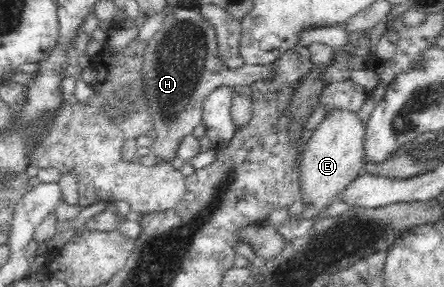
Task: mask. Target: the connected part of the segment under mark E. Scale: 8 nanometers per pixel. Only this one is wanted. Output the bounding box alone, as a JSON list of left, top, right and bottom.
[300,109,366,220]

